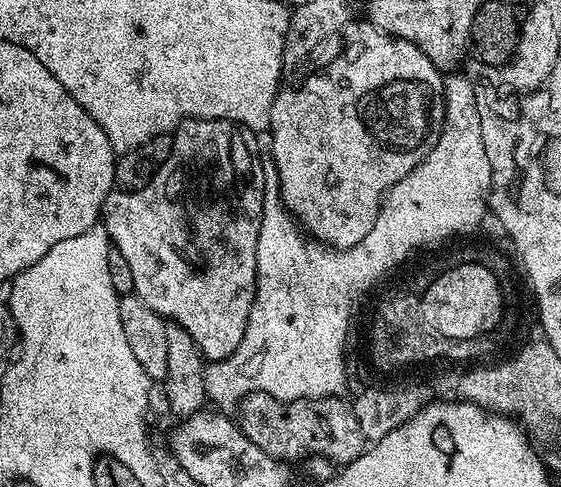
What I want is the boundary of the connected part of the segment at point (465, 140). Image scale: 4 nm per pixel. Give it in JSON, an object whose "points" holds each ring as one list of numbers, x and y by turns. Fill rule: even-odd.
{"points":[[448,76,443,80,443,123,440,125,439,131,436,133,435,139,432,141,431,147,422,156,421,161,415,165,394,188,390,188,385,193,381,209,377,212,375,222,371,226,371,230,367,234,367,238,363,238,363,242,359,242,354,248,348,250,332,249,328,246,312,244,302,232,297,222,290,213,286,210,285,204,281,200,281,183,279,182,279,170,275,166,272,155,265,154,260,157,259,163,263,170,263,214,261,215,261,225,259,226,259,238,257,239,257,294,253,297,253,305,249,311,247,318,247,326,243,338,239,342,239,346,225,360,214,360,206,367,205,370,205,394,210,401,213,400,218,409,229,410,225,408,236,409,240,405,241,400,252,392,266,392,271,394,276,400,314,400,317,396,336,396,344,393,346,389,341,385,341,339,342,332,345,332,346,312,348,312,349,304,356,299,357,293,361,292,373,281,373,276,377,276,379,272,383,272,383,268,389,268,391,264,395,264,397,260,404,259,405,252,408,252,413,245,425,243,425,241,437,240,438,237,445,236,445,233,453,232,456,229,473,228,477,224,478,217,482,214,482,197,488,196,493,183,491,182,491,162,487,162,487,150,483,150,483,130,481,129,481,104,479,96,477,100,477,92,473,89,473,84,465,76]]}

